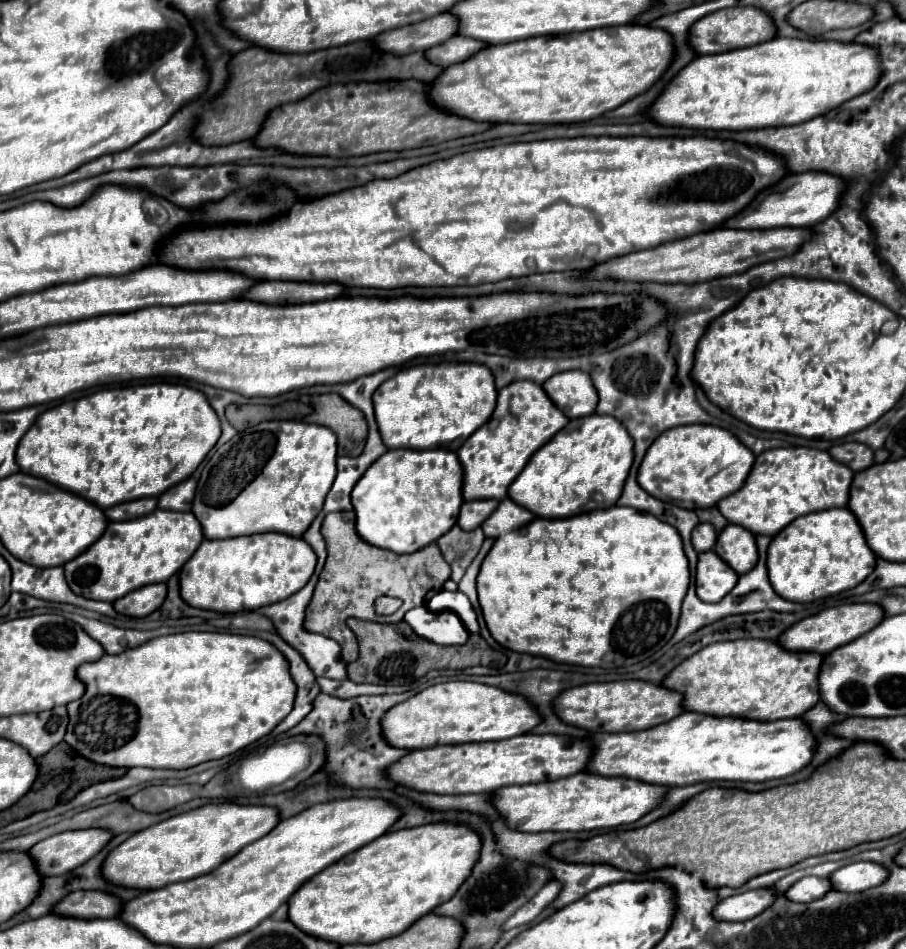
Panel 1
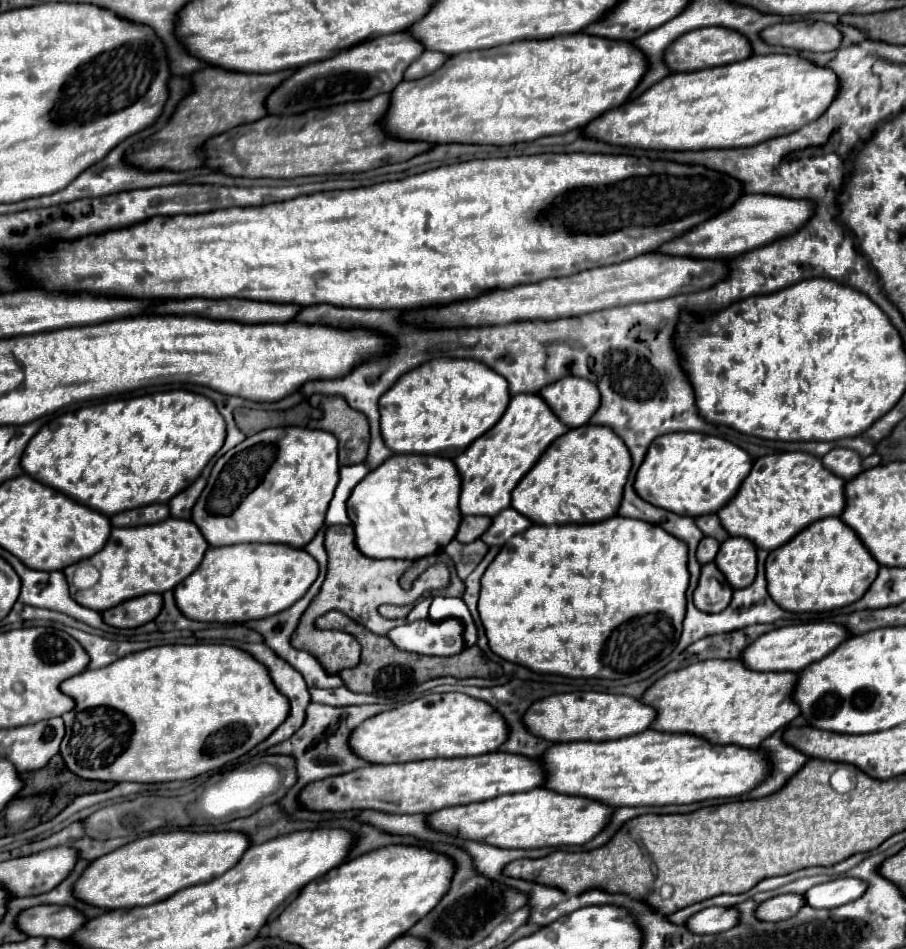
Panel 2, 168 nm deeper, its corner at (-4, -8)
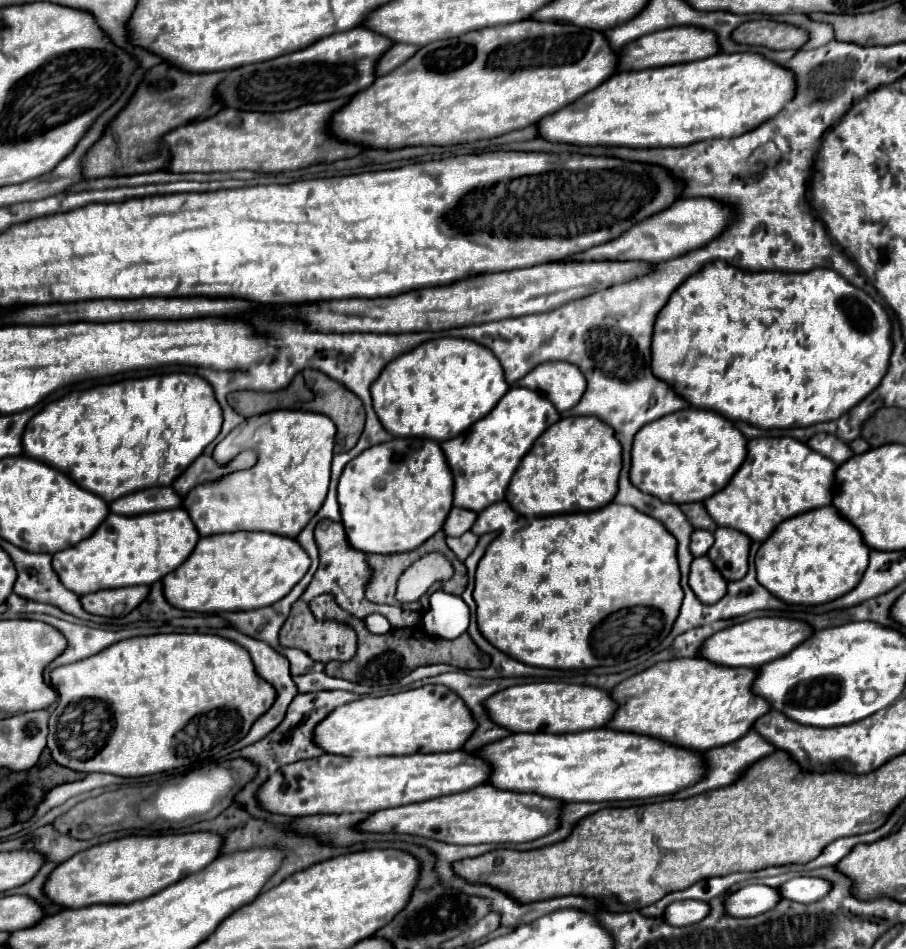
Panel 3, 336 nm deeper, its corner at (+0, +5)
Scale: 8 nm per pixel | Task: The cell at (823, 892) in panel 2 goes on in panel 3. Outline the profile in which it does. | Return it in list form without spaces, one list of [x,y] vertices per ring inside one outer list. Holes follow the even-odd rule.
[[[797,876],[779,888],[783,898],[805,902],[805,904],[821,900],[823,896],[827,896],[829,890],[831,890],[831,882],[815,876]]]

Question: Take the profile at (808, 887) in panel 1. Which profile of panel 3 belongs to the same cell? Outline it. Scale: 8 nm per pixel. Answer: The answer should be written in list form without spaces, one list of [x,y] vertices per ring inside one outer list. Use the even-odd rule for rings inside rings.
[[[751,884],[745,886],[737,892],[733,892],[727,902],[727,914],[739,916],[739,918],[747,918],[747,916],[757,916],[763,914],[771,908],[775,908],[775,904],[779,904],[781,896],[777,888],[771,886],[763,886],[763,884]]]

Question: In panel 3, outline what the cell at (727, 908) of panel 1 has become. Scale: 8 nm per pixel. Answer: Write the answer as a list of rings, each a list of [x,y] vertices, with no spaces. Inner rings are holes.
[[[681,900],[681,902],[675,902],[667,908],[665,912],[665,920],[675,924],[675,926],[689,926],[689,924],[695,924],[699,920],[703,920],[707,914],[709,914],[709,904],[707,902],[701,902],[701,900]]]

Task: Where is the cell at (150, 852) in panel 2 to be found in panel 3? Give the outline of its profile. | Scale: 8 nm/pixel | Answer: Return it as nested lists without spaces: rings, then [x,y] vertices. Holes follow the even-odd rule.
[[[187,832],[187,834],[157,834],[157,836],[123,836],[83,852],[59,864],[47,884],[45,894],[59,906],[83,908],[97,904],[95,898],[135,898],[143,900],[181,878],[203,870],[211,864],[223,848],[223,840],[215,832]]]

